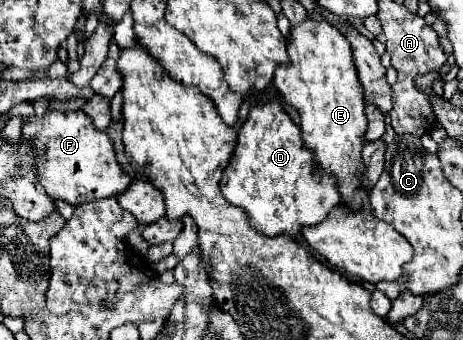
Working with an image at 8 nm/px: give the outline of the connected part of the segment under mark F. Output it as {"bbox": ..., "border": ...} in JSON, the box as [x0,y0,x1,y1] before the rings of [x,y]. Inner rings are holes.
{"bbox":[23,111,131,207],"border":[[[49,111],[43,117],[29,117],[23,125],[23,139],[33,139],[39,183],[53,199],[63,199],[77,207],[95,199],[115,197],[131,183],[131,177],[123,173],[115,159],[109,135],[97,131],[83,111]]]}

